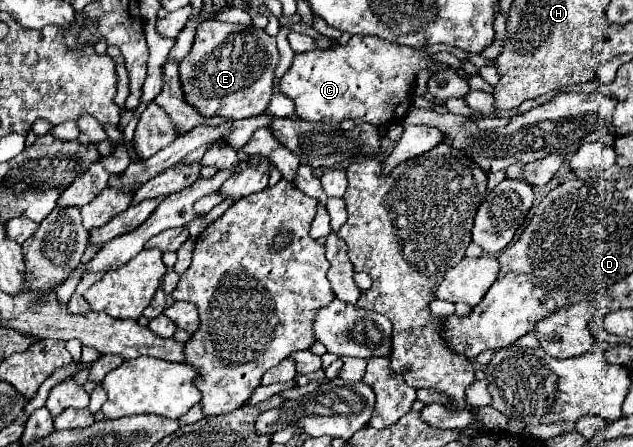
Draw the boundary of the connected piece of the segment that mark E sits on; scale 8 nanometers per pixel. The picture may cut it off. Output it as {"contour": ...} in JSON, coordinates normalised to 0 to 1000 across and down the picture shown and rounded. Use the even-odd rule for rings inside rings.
{"contour":[[[322,47],[313,65],[310,65],[310,92],[300,110],[300,119],[284,136],[284,190],[288,190],[288,208],[291,208],[291,226],[306,239],[319,262],[357,262],[357,266],[385,266],[385,262],[398,262],[398,257],[411,257],[420,248],[427,217],[433,208],[433,159],[439,150],[439,105],[436,105],[436,87],[427,83],[417,65],[404,65],[401,56],[363,56],[363,51],[348,51],[348,47]]]}

